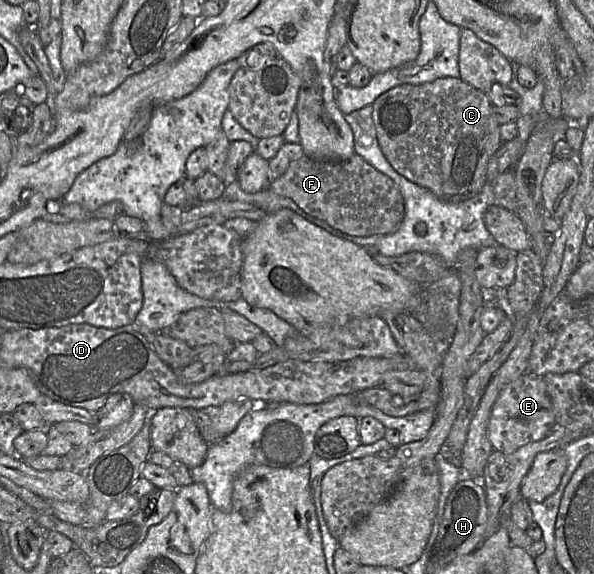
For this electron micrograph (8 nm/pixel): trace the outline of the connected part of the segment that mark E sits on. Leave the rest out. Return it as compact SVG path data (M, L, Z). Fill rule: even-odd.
M524 373L498 394L490 410L487 433L493 450L511 454L528 443L542 440L555 425L552 402L543 378Z

